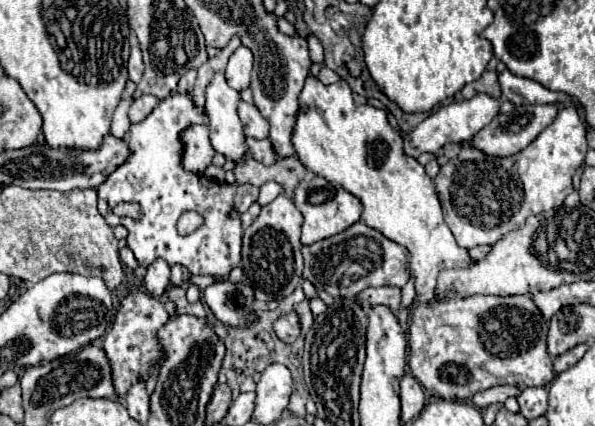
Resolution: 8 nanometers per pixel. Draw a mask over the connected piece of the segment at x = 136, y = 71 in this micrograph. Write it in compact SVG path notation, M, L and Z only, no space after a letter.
M133 36L133 40L131 40L131 56L129 56L129 64L127 64L127 68L129 68L129 78L131 78L133 82L139 82L141 76L143 76L143 68L145 68L145 64L143 64L141 48L139 48L139 42L135 40L135 36Z

